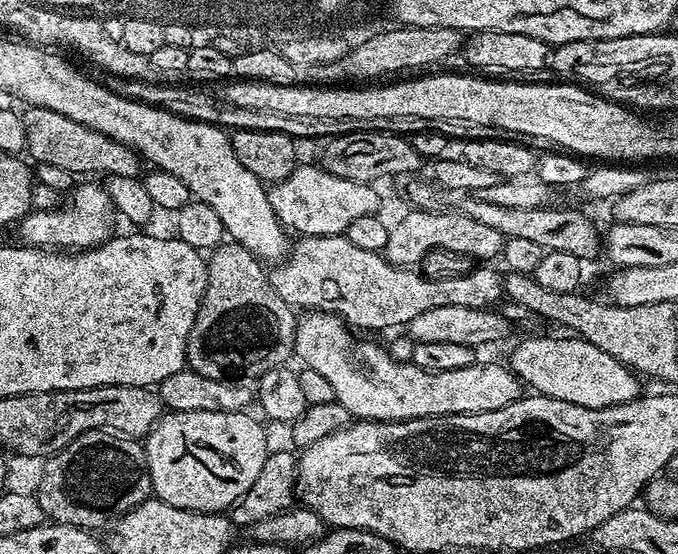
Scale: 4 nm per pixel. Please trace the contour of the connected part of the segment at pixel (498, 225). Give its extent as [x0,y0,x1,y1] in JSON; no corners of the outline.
[458,196,598,262]

